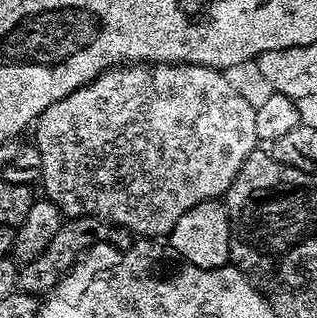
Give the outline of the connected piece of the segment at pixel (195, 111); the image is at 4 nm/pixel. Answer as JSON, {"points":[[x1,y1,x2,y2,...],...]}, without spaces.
{"points":[[155,63,152,65,135,65,139,67,125,67,118,65,103,71,99,78,92,79,87,85,75,89,63,101,55,101,35,121,37,127,37,140,35,146,43,157,43,173,41,183,45,191,44,198,50,199,59,208,65,217,92,217,104,219,106,223,121,227,134,237,146,235,149,239,168,237,175,229,179,217,187,213,195,205,208,199,220,200,235,181,243,161,253,151,258,150,259,140,256,135,255,119,257,108,249,104,239,92,233,88,233,83,228,79,228,74,222,73,216,67,196,67,194,63]]}

